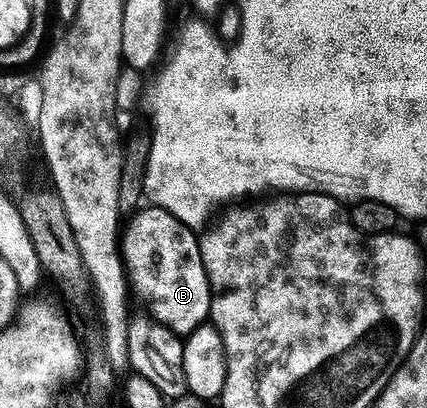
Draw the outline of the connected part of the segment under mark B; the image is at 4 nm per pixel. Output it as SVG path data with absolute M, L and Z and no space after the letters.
M148 204L121 233L121 252L130 292L147 304L146 312L175 334L192 333L211 315L211 288L201 263L196 230L181 223L168 209Z

